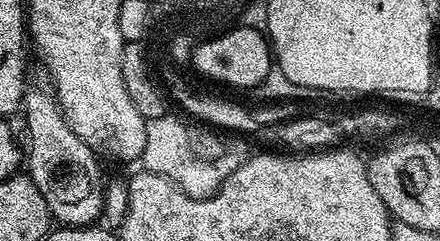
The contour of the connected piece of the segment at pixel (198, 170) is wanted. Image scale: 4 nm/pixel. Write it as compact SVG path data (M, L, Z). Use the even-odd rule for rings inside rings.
M165 114L162 118L147 119L147 123L143 169L169 178L179 190L192 198L209 198L216 193L221 184L250 156L250 149L243 142L243 137L228 132L223 135L225 138L219 138L220 134L215 129L197 124L187 117L175 121L172 115Z

